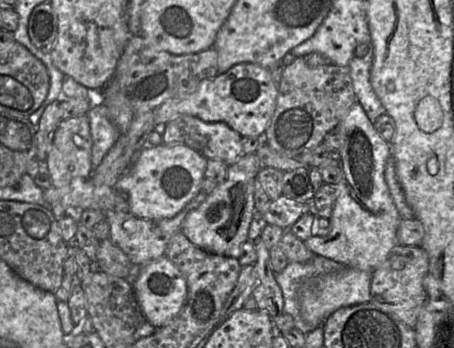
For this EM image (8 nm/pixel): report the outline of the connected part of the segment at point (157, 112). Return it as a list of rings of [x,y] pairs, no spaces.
[[[239,63],[224,73],[202,81],[187,97],[154,108],[154,122],[155,125],[167,124],[181,115],[191,115],[205,122],[226,123],[242,137],[263,138],[276,108],[278,92],[269,69],[252,63]]]

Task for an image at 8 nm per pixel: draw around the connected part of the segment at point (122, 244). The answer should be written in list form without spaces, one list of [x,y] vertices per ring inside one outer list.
[[[200,191],[178,214],[169,219],[145,220],[134,216],[130,212],[107,211],[103,214],[109,224],[109,239],[126,254],[132,264],[145,266],[148,262],[165,256],[171,237],[175,233],[181,232],[181,225],[187,214],[197,208],[206,197],[207,194]]]

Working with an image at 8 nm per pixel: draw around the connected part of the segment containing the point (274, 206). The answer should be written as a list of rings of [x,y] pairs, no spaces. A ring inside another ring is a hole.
[[[281,195],[268,203],[262,220],[264,224],[289,229],[301,216],[309,212],[313,212],[311,202],[299,202]]]

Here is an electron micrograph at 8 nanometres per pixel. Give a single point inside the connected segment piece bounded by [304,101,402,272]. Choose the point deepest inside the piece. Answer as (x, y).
(364, 222)

